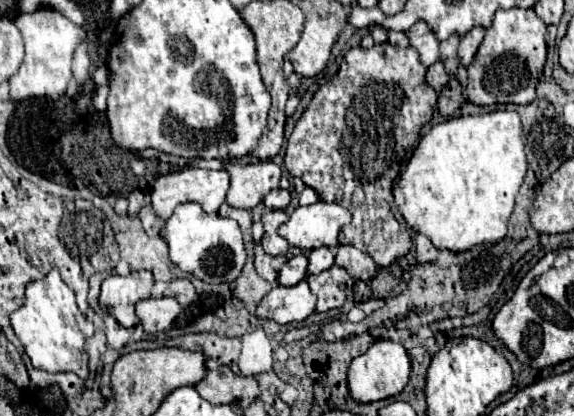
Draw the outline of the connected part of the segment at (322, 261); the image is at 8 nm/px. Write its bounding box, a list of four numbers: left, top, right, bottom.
[309,246,335,274]

